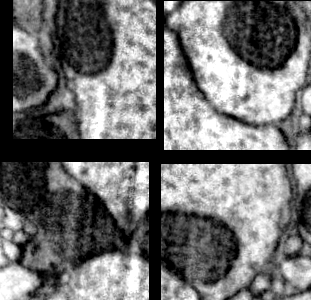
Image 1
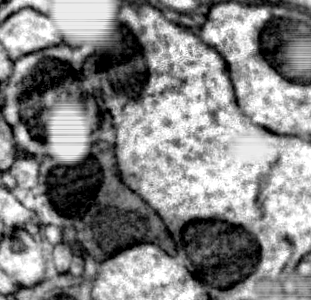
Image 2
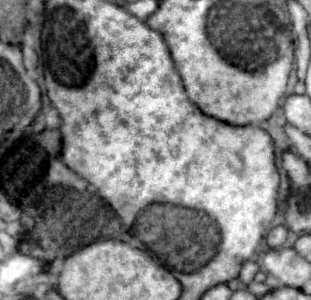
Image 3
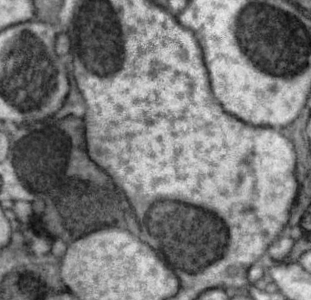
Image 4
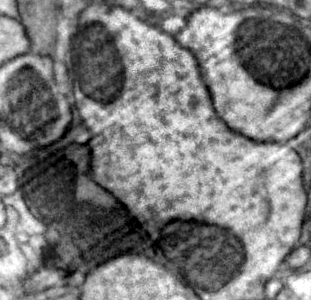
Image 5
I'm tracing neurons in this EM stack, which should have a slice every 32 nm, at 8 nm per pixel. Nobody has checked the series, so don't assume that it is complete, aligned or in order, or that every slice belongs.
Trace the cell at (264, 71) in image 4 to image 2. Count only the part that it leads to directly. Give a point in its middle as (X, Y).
(287, 67)

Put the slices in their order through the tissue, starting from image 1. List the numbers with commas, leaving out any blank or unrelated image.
1, 3, 5, 4, 2

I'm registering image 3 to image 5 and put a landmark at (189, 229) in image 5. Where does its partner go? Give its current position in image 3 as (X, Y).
(166, 213)

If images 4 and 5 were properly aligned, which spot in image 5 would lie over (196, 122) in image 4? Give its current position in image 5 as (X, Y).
(203, 141)

